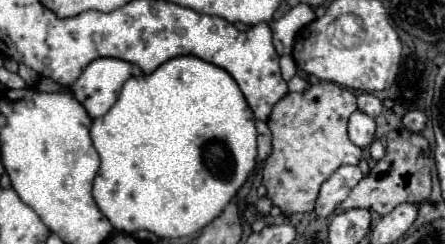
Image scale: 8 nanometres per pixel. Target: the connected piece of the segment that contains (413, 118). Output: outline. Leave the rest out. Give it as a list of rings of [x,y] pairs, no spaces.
[[[407,111],[405,115],[403,115],[403,125],[409,129],[409,131],[413,131],[413,133],[421,133],[423,131],[423,127],[425,127],[425,115],[421,113],[421,111]]]

